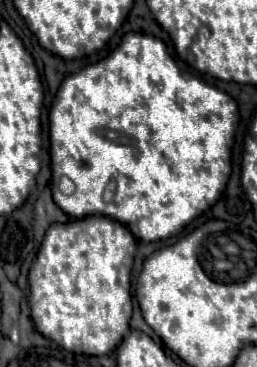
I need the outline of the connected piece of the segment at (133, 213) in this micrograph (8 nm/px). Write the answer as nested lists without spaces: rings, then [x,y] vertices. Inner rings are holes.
[[[129,33],[123,37],[121,45],[103,61],[95,63],[95,65],[89,65],[81,71],[67,75],[59,91],[57,91],[57,97],[55,97],[55,103],[49,111],[49,129],[51,129],[51,171],[53,171],[53,201],[61,207],[63,213],[67,213],[69,217],[75,217],[75,219],[83,219],[83,217],[89,217],[89,215],[103,215],[103,217],[109,217],[109,219],[115,219],[119,221],[121,225],[125,225],[137,239],[141,241],[161,241],[161,239],[167,239],[171,235],[177,235],[185,225],[189,225],[195,217],[199,217],[203,211],[207,211],[221,195],[221,191],[225,189],[227,185],[227,179],[229,179],[229,173],[231,173],[231,145],[233,145],[233,135],[235,135],[235,127],[237,127],[237,121],[239,121],[239,115],[237,115],[237,103],[223,91],[207,85],[205,81],[201,81],[199,77],[183,71],[167,53],[165,45],[161,39],[157,37],[151,37],[151,35],[143,35],[143,33]],[[101,131],[131,131],[131,139],[133,139],[133,145],[131,145],[131,161],[129,157],[123,153],[123,149],[107,139]],[[115,179],[115,199],[113,203],[105,203],[103,201],[103,191],[107,187],[107,183]]]

